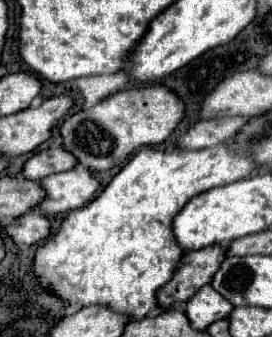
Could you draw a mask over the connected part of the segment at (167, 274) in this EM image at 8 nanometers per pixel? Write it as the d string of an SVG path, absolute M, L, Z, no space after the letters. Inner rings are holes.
M223 143L199 151L137 151L89 205L73 209L61 221L59 229L51 233L41 247L37 247L31 265L37 285L69 305L103 305L111 311L127 313L129 319L147 317L153 309L157 309L155 291L171 279L177 261L183 255L171 233L171 219L191 197L211 187L221 187L237 179L245 179L253 171L251 159L245 155L235 155L231 149L227 149L227 143Z

